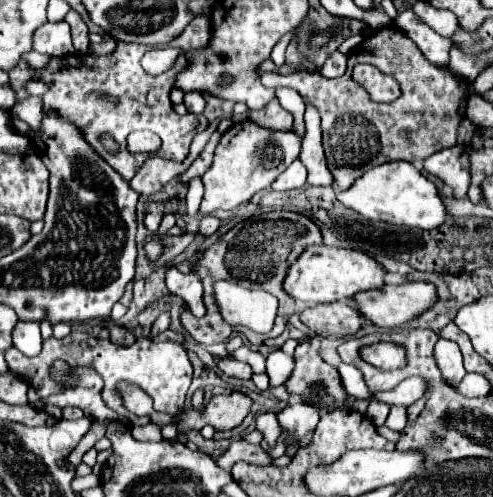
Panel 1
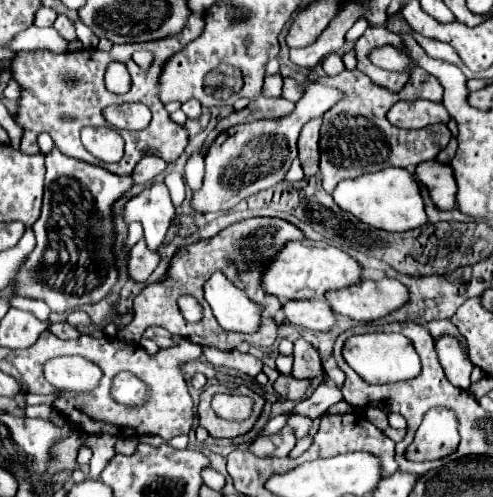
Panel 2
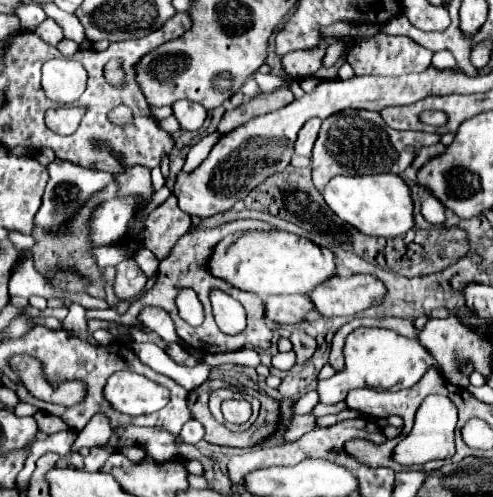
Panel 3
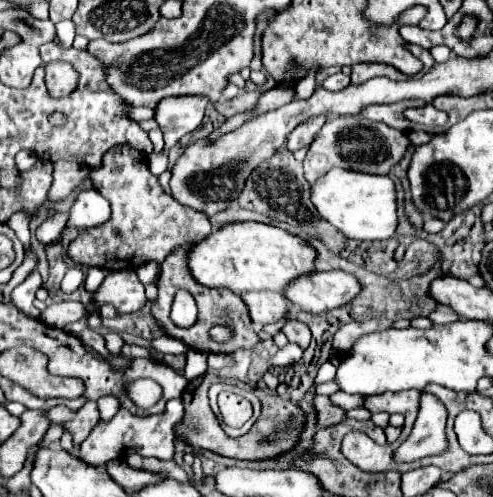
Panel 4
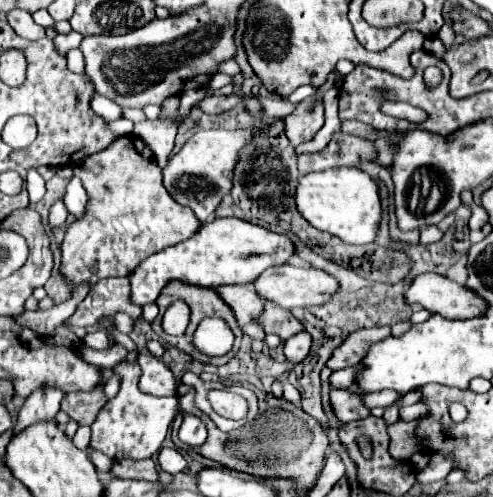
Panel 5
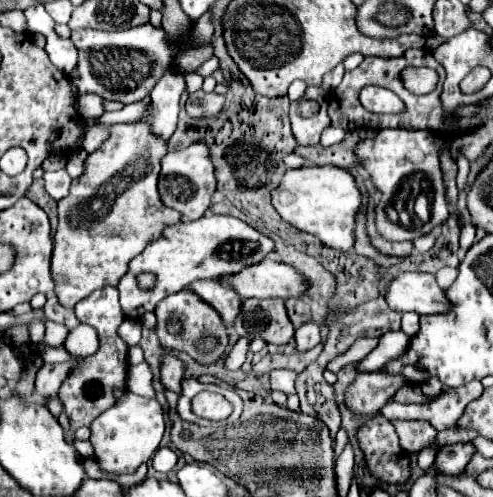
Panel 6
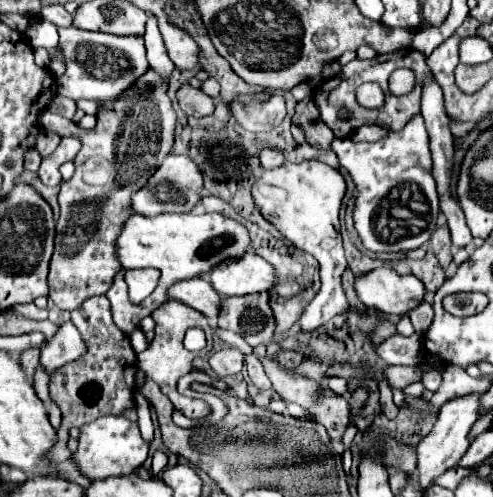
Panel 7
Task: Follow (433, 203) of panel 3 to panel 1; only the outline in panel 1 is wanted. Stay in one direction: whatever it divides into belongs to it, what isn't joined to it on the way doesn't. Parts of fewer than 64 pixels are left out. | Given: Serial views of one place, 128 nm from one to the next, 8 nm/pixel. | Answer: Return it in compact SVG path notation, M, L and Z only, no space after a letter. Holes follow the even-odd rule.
M462 146L446 148L424 160L424 170L436 178L440 178L446 186L452 188L452 196L456 200L464 198L470 184L468 174L468 152Z

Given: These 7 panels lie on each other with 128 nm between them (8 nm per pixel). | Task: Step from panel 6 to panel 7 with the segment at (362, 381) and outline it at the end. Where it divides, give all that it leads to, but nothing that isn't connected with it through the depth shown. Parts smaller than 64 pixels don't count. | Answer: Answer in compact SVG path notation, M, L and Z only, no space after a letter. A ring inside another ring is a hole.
M388 366L384 370L384 376L388 378L390 386L404 390L406 386L422 378L422 370L418 366Z

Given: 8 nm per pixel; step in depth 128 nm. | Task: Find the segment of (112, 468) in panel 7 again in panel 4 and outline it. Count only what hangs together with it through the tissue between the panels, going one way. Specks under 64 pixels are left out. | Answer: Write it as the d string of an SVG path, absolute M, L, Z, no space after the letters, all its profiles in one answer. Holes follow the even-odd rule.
M180 398L168 400L166 410L162 414L150 414L150 416L136 416L128 408L120 408L114 418L110 420L100 420L90 436L80 444L78 456L88 462L88 464L106 464L110 460L126 458L130 454L140 454L140 456L154 456L160 460L170 460L174 456L174 424L182 420L184 416L184 406Z

